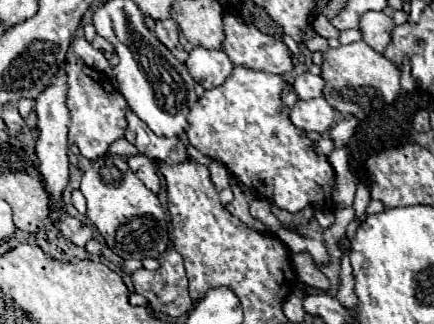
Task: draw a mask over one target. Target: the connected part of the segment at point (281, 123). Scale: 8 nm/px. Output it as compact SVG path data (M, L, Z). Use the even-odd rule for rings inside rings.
M236 66L226 84L206 90L190 110L188 140L198 152L224 164L254 198L270 200L292 214L306 206L334 212L334 168L328 156L314 150L306 132L290 122L290 108L282 102L284 84L280 74Z

